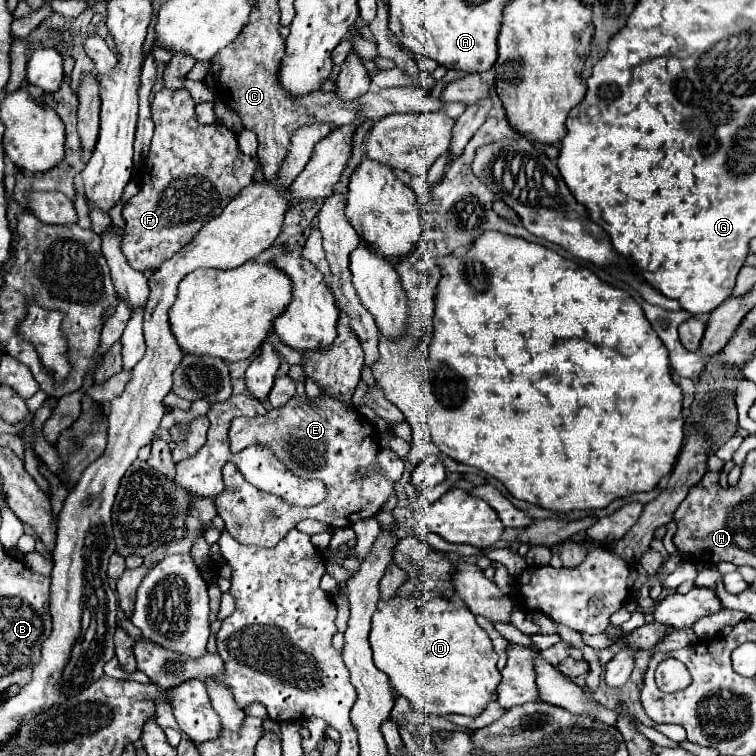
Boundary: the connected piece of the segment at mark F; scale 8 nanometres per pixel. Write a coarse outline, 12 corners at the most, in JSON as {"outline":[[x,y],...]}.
{"outline":[[185,89],[151,103],[121,251],[157,271],[253,181],[257,161]]}

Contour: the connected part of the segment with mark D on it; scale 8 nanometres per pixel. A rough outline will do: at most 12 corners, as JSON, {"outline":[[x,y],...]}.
{"outline":[[443,597],[389,599],[369,643],[423,715],[479,717],[501,673]]}

